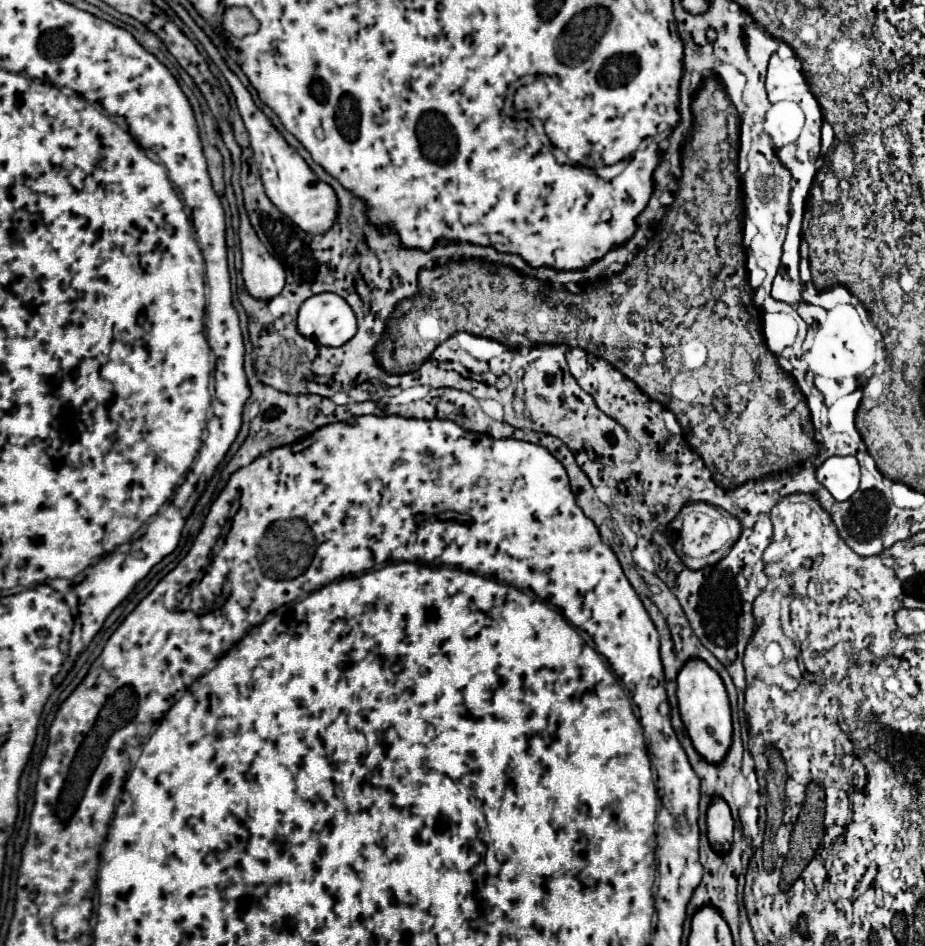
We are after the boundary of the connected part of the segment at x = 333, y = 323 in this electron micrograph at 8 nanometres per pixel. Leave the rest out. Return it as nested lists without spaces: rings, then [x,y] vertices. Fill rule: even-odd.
[[[318,293],[300,307],[298,331],[320,345],[340,347],[356,335],[356,315],[340,295]]]

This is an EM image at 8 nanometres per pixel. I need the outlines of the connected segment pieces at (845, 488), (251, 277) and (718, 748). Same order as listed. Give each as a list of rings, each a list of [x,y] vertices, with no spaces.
[[[854,455],[846,457],[830,457],[826,459],[818,471],[818,481],[832,493],[836,501],[850,499],[860,483],[860,467]]]
[[[242,205],[240,207],[240,213],[242,213],[242,221],[240,221],[240,249],[242,249],[242,277],[244,277],[244,283],[246,283],[246,289],[252,297],[256,299],[262,299],[262,301],[270,301],[272,297],[280,295],[282,287],[284,287],[284,267],[280,265],[280,261],[276,257],[272,257],[268,253],[268,249],[264,247],[264,243],[258,239],[256,231],[252,229]]]
[[[690,659],[678,673],[678,705],[694,749],[708,763],[718,765],[726,757],[732,745],[730,703],[728,703],[726,687],[724,683],[720,683],[720,675],[716,675],[716,671],[708,667],[708,663],[700,663],[700,659]]]

